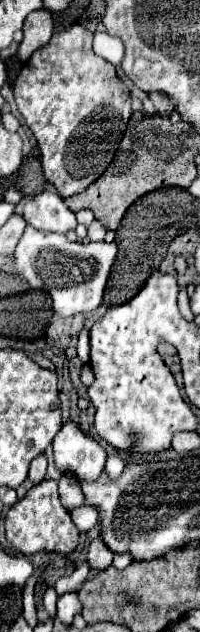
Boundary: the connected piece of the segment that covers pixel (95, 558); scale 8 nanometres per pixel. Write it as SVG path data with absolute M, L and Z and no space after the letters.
M97 537L89 549L87 549L87 561L89 561L89 567L95 569L95 571L105 571L111 561L113 561L113 553L103 545L101 537Z

